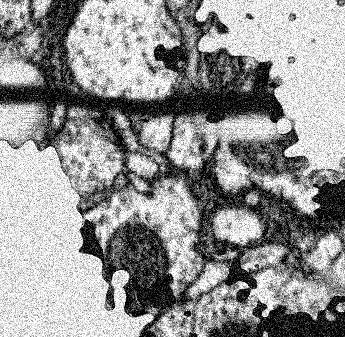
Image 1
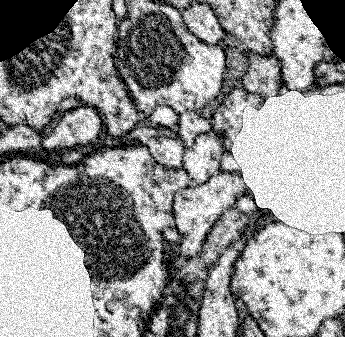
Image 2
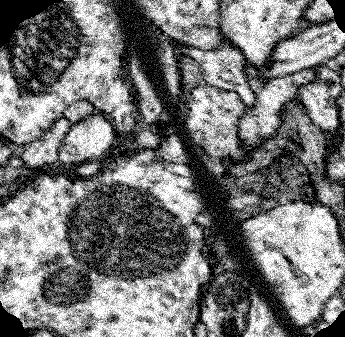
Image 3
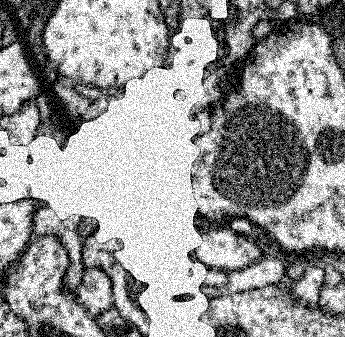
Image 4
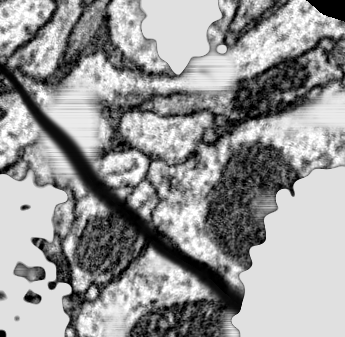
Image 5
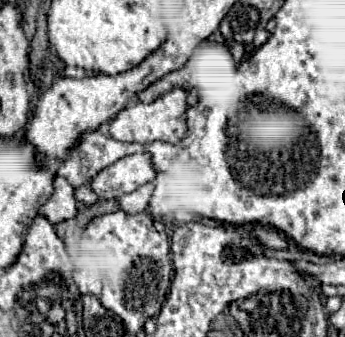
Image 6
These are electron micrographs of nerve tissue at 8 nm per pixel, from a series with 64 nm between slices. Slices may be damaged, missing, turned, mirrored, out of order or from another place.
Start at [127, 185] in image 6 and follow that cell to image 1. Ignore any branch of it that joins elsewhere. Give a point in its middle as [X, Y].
[157, 133]

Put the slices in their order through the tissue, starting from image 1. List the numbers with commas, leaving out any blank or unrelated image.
1, 4, 3, 2, 5, 6

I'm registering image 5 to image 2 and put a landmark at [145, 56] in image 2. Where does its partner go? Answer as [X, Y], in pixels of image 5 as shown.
[114, 245]

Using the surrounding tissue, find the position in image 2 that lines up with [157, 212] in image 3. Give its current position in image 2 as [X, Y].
[126, 216]

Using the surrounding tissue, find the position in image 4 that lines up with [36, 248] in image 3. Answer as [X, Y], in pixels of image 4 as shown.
[331, 195]

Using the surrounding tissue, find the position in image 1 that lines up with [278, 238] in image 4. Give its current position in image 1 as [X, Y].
[294, 208]

